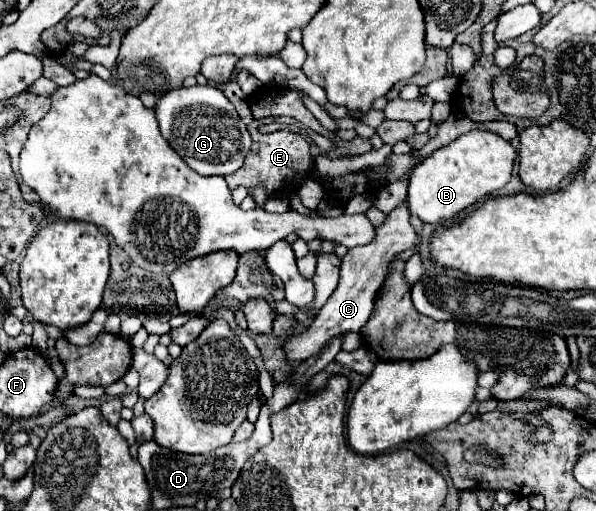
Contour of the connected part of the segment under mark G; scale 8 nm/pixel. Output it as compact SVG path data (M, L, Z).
M195 85L179 87L163 95L155 107L161 135L181 155L187 165L199 175L229 175L235 173L249 153L251 135L237 115L233 103L217 87Z

